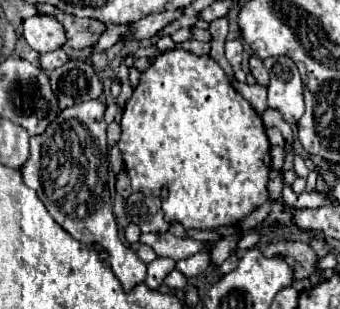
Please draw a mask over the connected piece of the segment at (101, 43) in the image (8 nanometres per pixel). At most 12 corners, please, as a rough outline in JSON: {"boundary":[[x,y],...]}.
{"boundary":[[107,26],[93,44],[93,52],[105,52],[119,42],[127,26]]}

